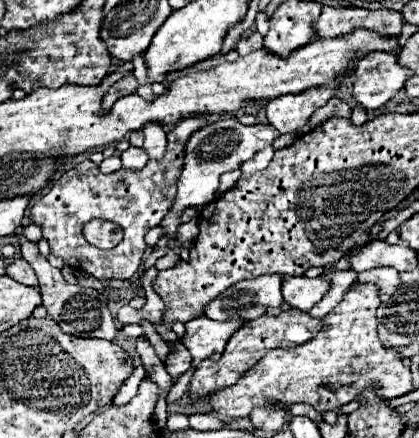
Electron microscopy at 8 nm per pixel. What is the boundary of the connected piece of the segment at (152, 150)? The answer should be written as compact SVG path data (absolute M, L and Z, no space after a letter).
M152 122L144 126L144 152L148 154L150 160L162 160L164 152L166 152L166 130Z

